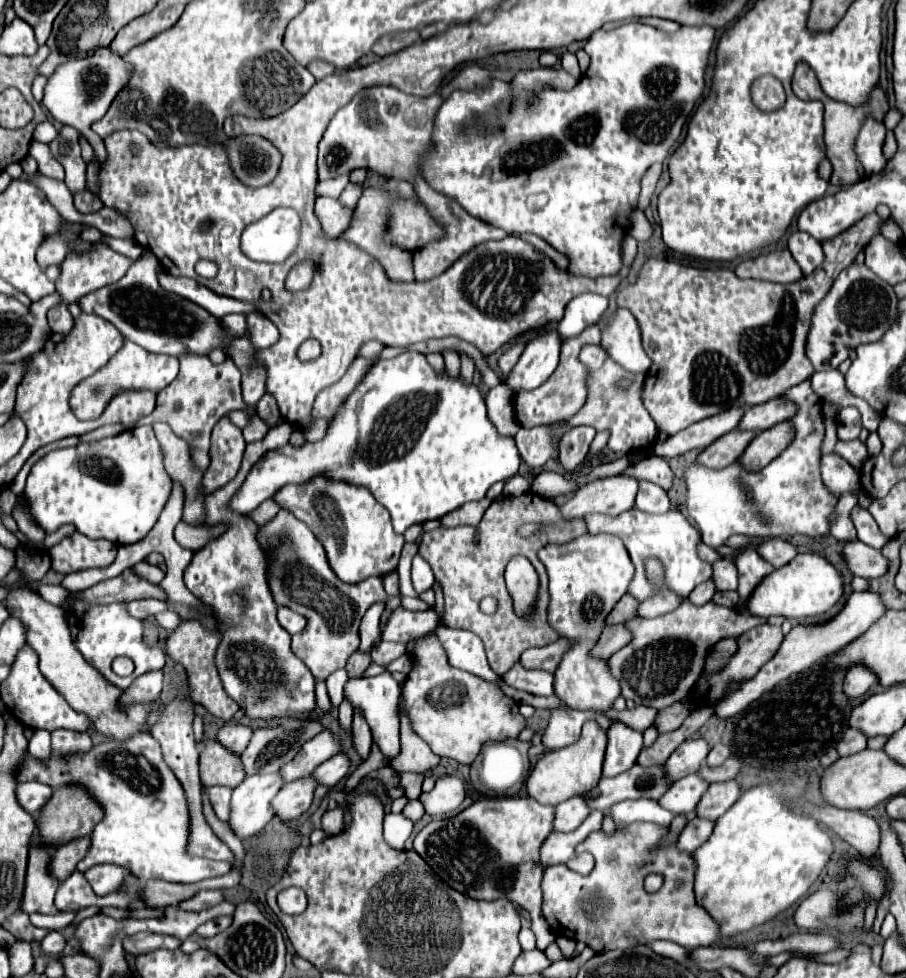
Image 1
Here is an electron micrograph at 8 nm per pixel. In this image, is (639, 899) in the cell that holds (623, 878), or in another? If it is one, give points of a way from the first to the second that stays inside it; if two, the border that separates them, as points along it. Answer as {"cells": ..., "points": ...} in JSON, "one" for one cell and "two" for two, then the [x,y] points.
{"cells":"one","points":[[627,897]]}

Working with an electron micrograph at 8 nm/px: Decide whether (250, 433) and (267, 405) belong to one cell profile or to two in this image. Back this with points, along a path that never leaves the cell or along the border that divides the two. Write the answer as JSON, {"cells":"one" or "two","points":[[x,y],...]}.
{"cells":"two","points":[[255,410],[258,413],[260,420],[263,420],[269,429]]}

